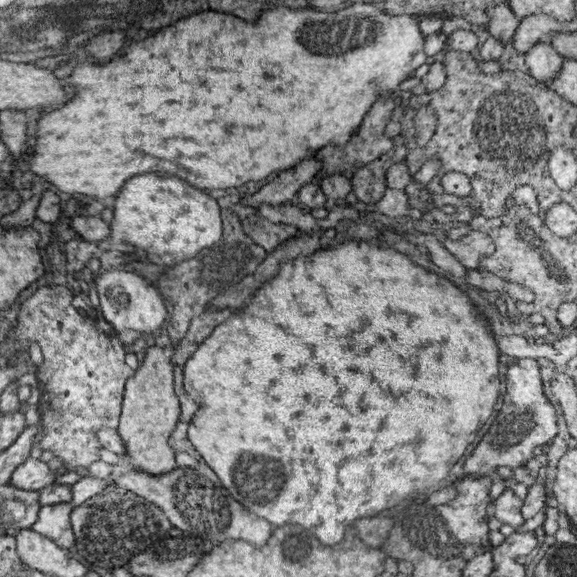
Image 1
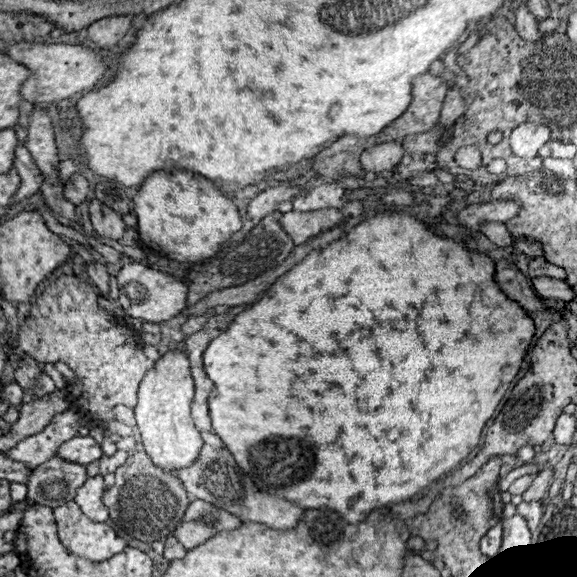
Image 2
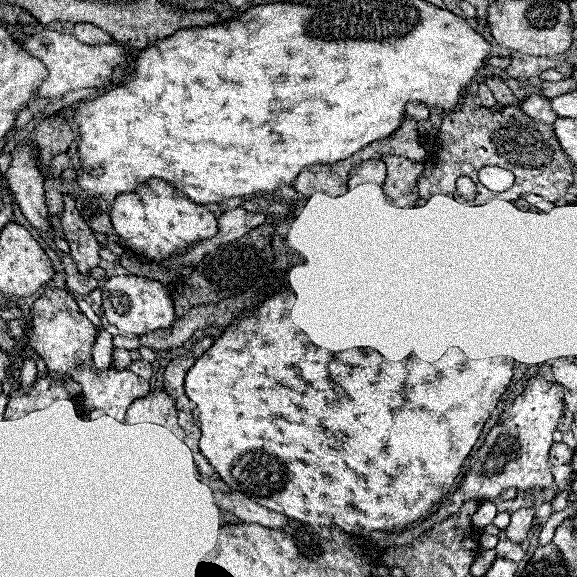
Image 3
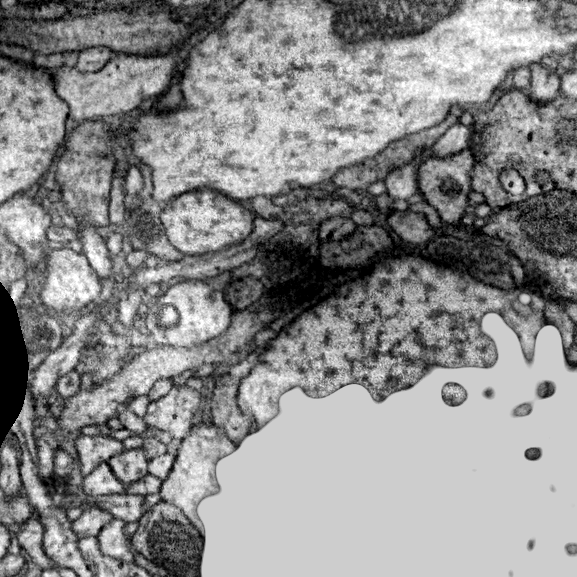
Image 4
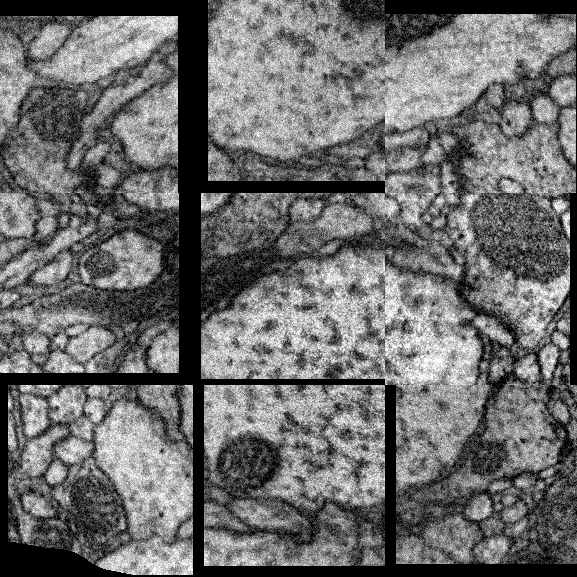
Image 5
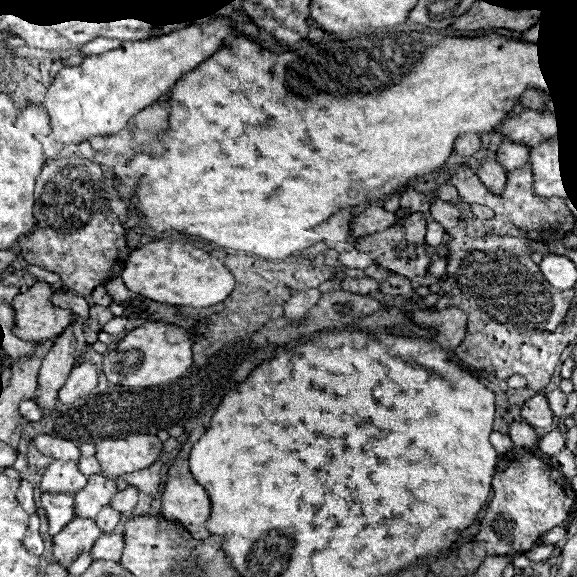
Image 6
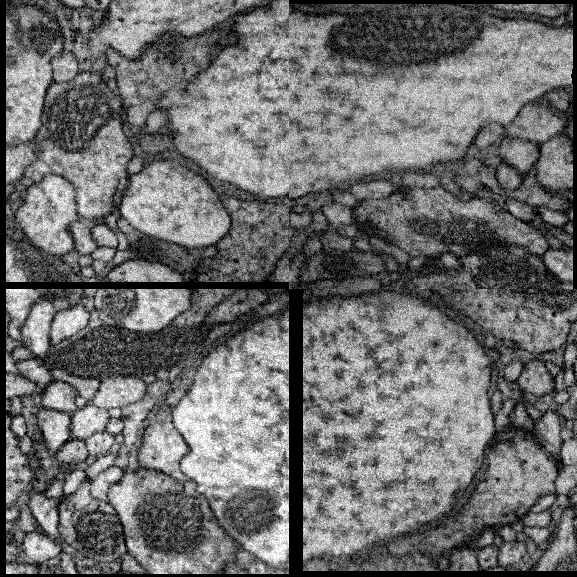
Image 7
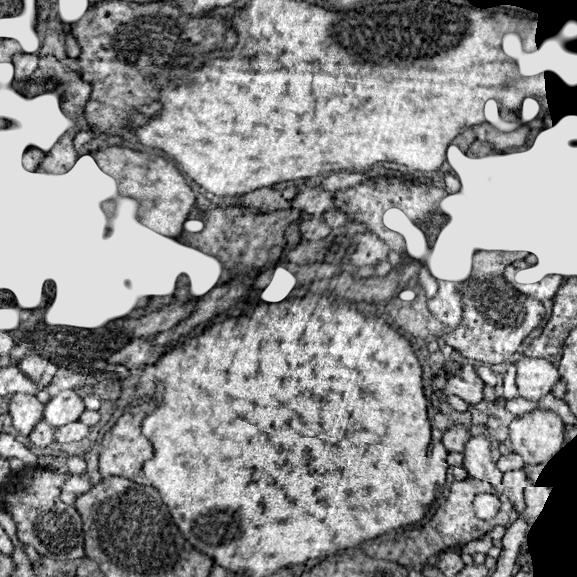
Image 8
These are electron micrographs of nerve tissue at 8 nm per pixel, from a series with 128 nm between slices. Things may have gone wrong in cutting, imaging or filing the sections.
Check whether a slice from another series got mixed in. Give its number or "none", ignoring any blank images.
none

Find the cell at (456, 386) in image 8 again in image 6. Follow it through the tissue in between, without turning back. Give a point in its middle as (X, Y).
(536, 412)

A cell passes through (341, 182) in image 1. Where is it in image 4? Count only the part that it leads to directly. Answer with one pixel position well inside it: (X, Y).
(402, 184)

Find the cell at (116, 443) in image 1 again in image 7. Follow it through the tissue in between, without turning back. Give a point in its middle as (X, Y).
(34, 370)

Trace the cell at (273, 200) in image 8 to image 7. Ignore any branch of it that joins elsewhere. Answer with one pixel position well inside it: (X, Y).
(296, 220)

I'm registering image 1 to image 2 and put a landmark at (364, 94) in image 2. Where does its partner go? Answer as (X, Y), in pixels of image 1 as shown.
(333, 115)

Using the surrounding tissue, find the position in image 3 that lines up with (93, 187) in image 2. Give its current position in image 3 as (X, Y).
(69, 204)

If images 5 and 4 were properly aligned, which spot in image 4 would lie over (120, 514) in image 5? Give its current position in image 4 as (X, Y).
(195, 556)

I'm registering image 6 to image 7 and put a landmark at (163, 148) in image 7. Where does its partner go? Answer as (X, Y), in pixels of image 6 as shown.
(163, 220)

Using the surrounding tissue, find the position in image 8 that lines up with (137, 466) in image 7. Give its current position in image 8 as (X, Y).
(100, 466)

